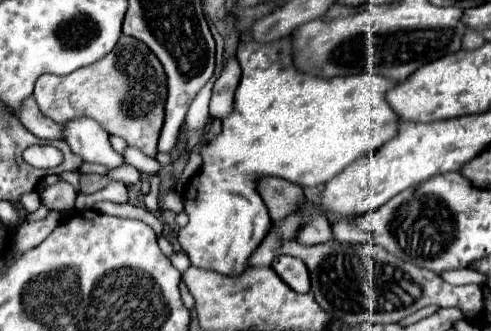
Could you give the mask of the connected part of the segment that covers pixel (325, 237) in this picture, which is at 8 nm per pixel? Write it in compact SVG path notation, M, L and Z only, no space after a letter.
M320 216L316 218L312 224L300 228L296 240L300 244L306 244L306 246L314 246L314 244L322 244L322 242L328 242L328 240L334 240L334 234L330 230L330 222Z

